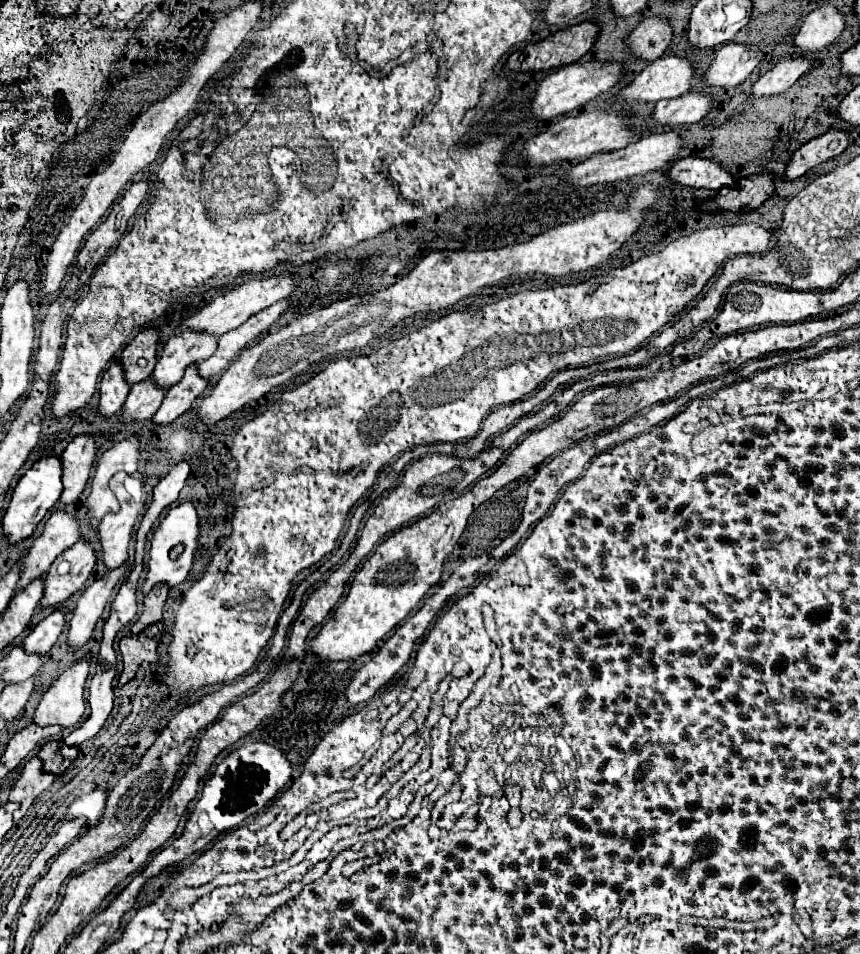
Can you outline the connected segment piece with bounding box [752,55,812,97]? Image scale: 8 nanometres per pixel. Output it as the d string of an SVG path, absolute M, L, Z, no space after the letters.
M788 57L780 59L774 69L764 73L754 85L752 85L752 97L772 97L778 93L784 93L790 89L798 77L802 77L812 67L810 59L804 57Z

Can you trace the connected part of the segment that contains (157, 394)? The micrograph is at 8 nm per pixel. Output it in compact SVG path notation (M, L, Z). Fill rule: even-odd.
M152 377L132 385L124 403L124 411L122 411L124 421L150 419L158 411L164 395L166 395L166 389L162 389L158 383L154 385Z

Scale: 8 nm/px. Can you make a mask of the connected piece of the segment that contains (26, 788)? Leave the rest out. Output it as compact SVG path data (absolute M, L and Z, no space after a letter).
M32 757L24 765L16 785L12 787L12 791L8 795L8 801L20 803L20 809L14 813L14 821L20 821L24 817L24 811L30 809L34 799L42 791L46 791L54 783L54 779L56 779L56 775L54 773L46 773L44 767L42 767L42 759L38 759L38 757Z

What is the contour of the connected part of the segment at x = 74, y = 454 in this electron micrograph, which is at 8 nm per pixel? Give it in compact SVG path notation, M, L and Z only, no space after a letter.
M76 435L62 453L62 503L74 503L90 477L92 463L96 459L96 435Z

